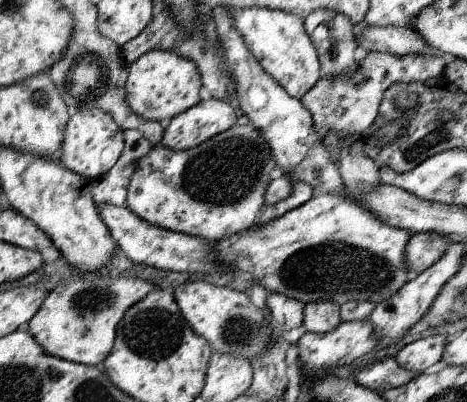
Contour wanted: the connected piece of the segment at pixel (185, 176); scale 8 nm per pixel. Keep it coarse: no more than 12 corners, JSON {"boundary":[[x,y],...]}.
{"boundary":[[241,120],[138,160],[125,205],[215,243],[255,226],[276,167]]}

